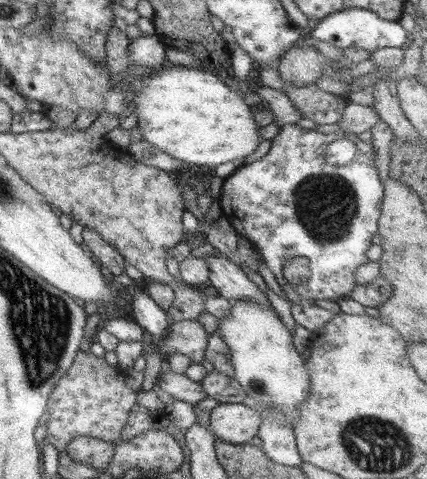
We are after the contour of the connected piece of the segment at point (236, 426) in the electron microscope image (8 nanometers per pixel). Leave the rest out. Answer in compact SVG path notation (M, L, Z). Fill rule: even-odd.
M248 402L220 403L211 412L209 429L218 440L248 444L258 435L262 419Z

